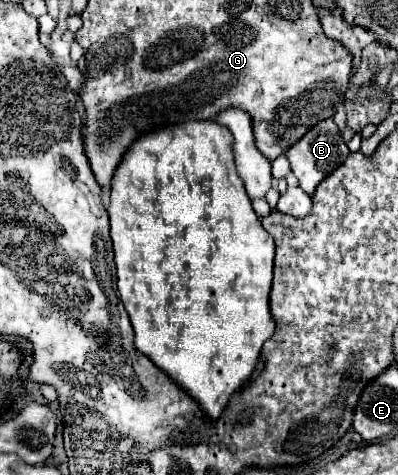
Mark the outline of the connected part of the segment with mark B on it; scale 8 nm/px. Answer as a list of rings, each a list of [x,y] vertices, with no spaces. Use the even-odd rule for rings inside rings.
[[[324,119],[322,123],[314,125],[294,147],[286,151],[286,157],[290,159],[290,165],[292,165],[292,173],[298,177],[300,187],[308,195],[312,195],[316,187],[328,177],[328,171],[336,171],[336,167],[340,167],[348,155],[350,155],[350,149],[342,141],[340,129],[332,119]]]

